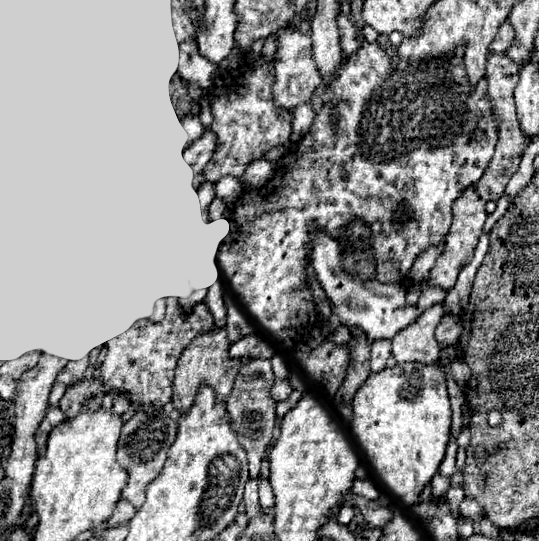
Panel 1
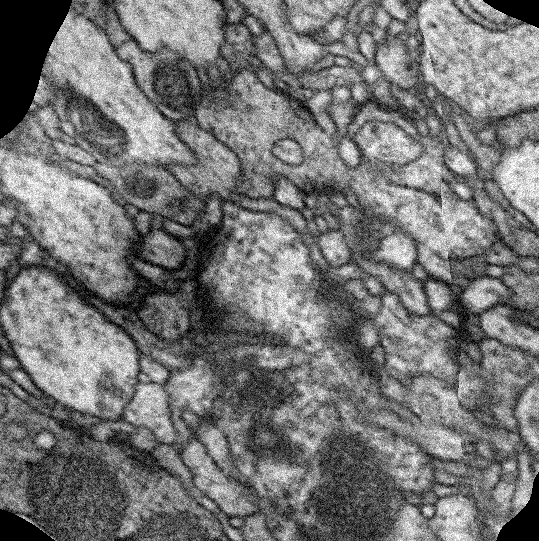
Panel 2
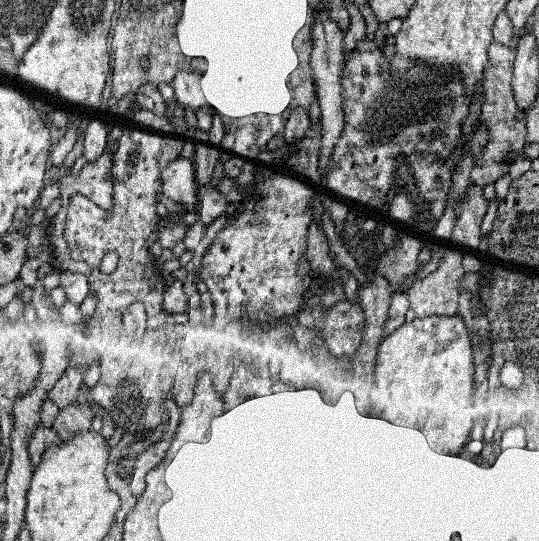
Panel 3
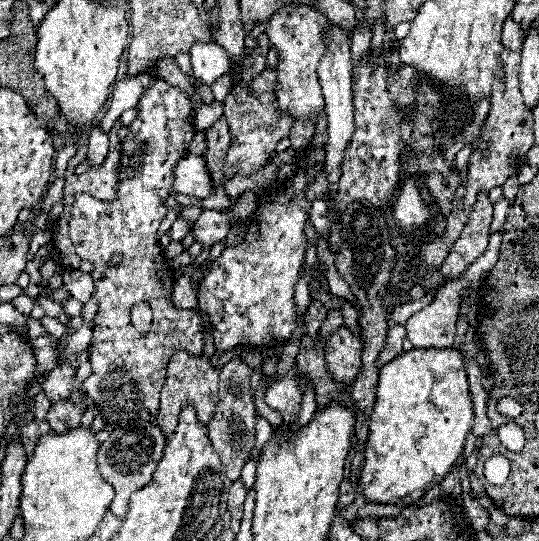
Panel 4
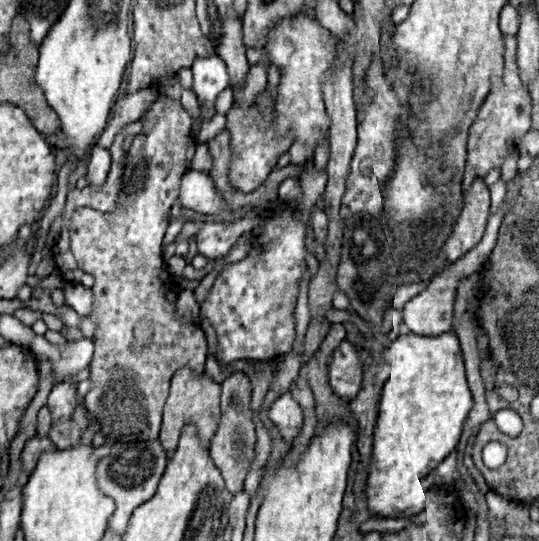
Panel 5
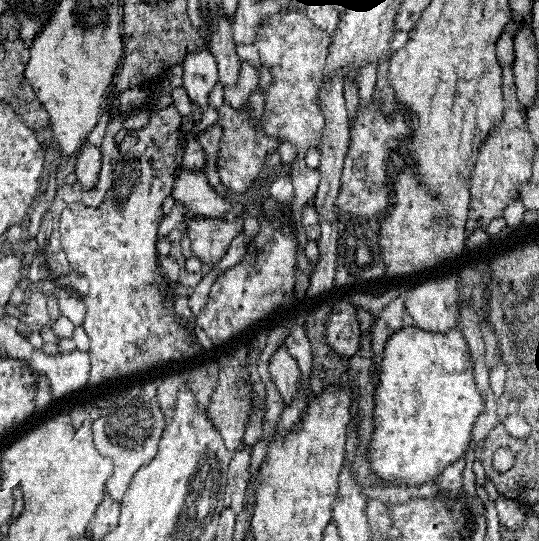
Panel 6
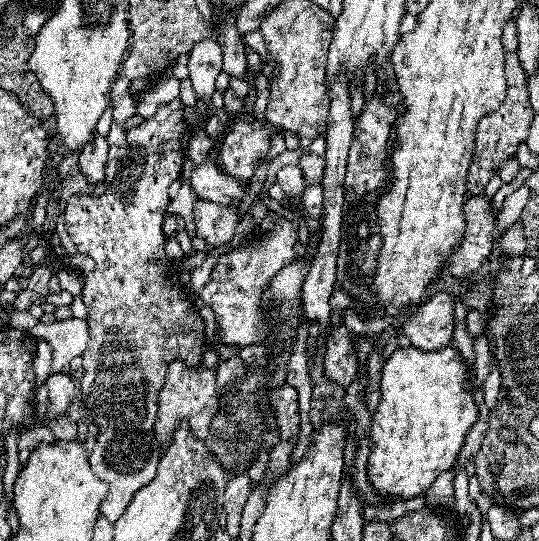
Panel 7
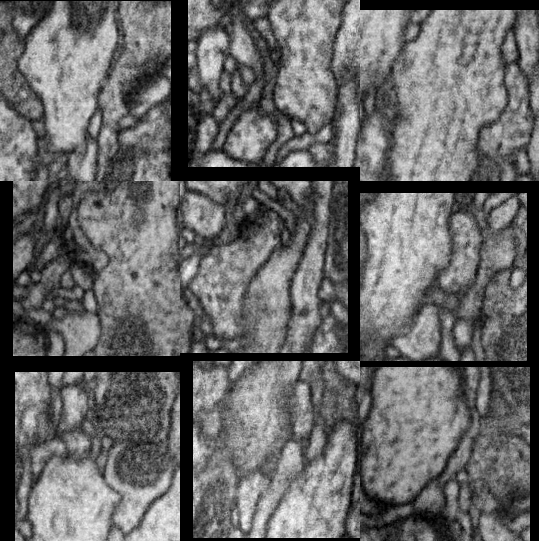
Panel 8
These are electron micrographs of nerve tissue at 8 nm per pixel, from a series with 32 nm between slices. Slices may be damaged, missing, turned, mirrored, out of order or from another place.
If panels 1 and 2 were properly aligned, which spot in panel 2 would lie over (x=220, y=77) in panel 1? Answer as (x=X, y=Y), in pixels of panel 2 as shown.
(x=465, y=311)

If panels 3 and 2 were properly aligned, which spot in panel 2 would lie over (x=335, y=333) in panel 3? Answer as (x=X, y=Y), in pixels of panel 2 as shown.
(x=165, y=306)

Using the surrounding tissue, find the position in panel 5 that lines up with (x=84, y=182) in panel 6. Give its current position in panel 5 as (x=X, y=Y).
(x=93, y=186)

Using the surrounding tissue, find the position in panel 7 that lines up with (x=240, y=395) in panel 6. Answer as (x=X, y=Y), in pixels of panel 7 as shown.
(x=239, y=424)

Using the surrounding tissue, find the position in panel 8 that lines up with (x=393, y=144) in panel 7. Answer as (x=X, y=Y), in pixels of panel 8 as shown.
(x=394, y=154)

